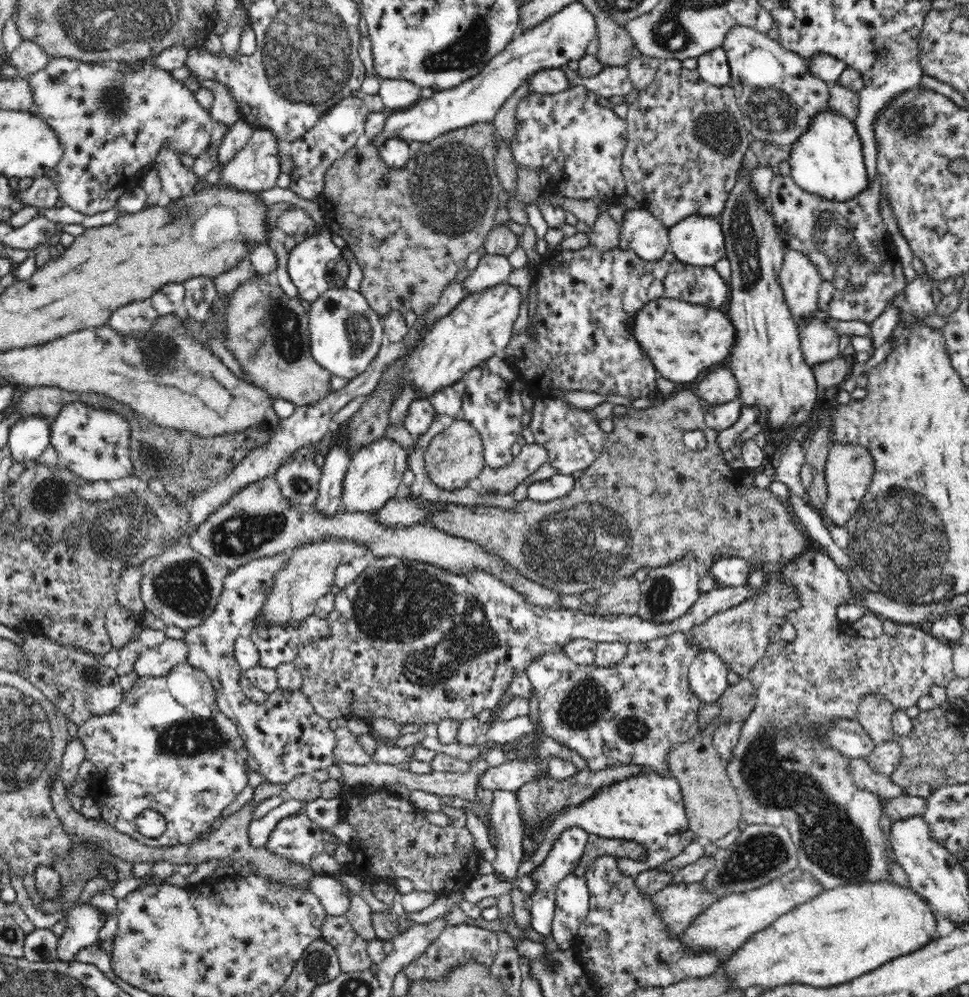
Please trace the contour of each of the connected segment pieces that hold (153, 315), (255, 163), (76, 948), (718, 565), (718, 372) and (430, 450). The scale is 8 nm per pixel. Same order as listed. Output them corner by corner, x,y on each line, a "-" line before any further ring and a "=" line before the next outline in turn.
151,299
138,300
117,308
107,324
123,336
142,340
159,318
=
254,129
248,142
242,146
242,150
228,164
224,164
219,182
230,188
252,193
262,193
276,187
276,180
280,176
281,167
280,158
278,158
280,150
282,150
280,140
271,130
=
90,904
79,905
68,911
66,929
58,937
57,960
74,961
74,955
82,949
99,944
105,919
106,915
=
718,555
708,572
721,586
736,587
747,584
748,575
756,567
747,560
732,555
=
716,367
703,375
695,394
706,407
726,404
739,399
738,382
730,368
=
465,419
454,420
449,428
436,434
427,447
424,454
426,474
440,490
464,488
469,480
478,478
486,467
482,437

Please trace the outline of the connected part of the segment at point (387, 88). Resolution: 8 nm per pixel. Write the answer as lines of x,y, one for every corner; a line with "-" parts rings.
379,79
378,95
384,106
392,110
415,105
422,98
420,90
418,85
404,79

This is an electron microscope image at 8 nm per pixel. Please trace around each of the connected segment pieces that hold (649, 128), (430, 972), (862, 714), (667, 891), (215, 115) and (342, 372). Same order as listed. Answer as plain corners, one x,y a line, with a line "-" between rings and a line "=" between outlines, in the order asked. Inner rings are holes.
664,59
660,61
659,68
652,82
646,88
638,91
638,96
629,104
623,118
626,122
627,142
622,156
621,167
623,177
625,178
627,195
635,198
640,208
651,212
668,228
692,214
710,215
712,218
718,218
723,212
725,202
728,200
728,195
732,192
732,188
736,186
736,179
739,175
741,162
752,141
749,132
746,130
744,117
735,97
735,90
729,84
726,86
716,86
704,81
697,69
689,70
682,66
682,63
678,60
=
467,923
453,925
448,926
422,955
405,966
403,971
410,981
424,979
431,981
432,979
441,979
453,968
466,961
476,961
484,966
491,967
498,952
499,939
494,932
=
872,693
862,697
856,712
856,719
872,737
874,744
879,745
896,739
891,721
897,708
886,697
=
702,882
674,884
666,886
653,895
655,908
664,920
666,931
682,934
704,910
707,910
719,897
709,892
=
191,71
190,74
194,74
194,78
196,78
202,87
208,88
208,90
213,92
214,101
209,110
210,118
213,121
232,126
236,121
242,120
237,102
234,101
234,95
230,93
230,89
224,83
212,79
205,79
=
345,286
325,290
314,302
307,305
309,311
310,352
320,367
332,376
348,380
362,374
374,360
385,332
382,318
368,304
359,290

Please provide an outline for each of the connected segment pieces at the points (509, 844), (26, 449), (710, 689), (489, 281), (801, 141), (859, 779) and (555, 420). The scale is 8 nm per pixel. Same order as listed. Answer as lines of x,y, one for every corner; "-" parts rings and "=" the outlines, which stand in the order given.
494,790
491,804
491,822
495,828
497,855
493,868
510,883
517,879
517,871
527,857
523,840
522,817
516,792
=
32,416
16,422
10,430
7,446
12,453
14,464
33,464
46,450
50,442
52,420
=
702,649
690,664
688,685
703,703
717,701
730,685
724,661
712,650
=
485,253
462,286
466,287
466,294
469,295
500,283
508,283
512,270
507,256
=
830,108
817,112
809,122
808,128
796,139
791,146
789,159
790,177
808,194
814,194
824,199
846,202
868,188
867,170
865,167
861,138
854,123
=
850,759
848,762
848,771
854,779
854,783
860,789
867,790
870,793
875,793
878,796
886,799
898,798
904,796
902,787
899,787
890,775
876,773
866,759
=
551,396
537,397
532,409
530,431
535,443
545,446
549,462
562,475
573,475
577,471
585,471
603,450
604,442
609,434
599,427
599,421
612,416
615,405
612,402
602,402
600,406
587,410
575,408
562,399

